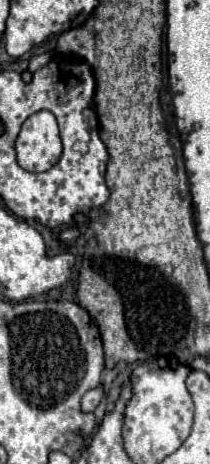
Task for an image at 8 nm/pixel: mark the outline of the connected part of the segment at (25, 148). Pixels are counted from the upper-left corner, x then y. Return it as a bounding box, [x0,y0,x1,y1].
[16,113,62,171]

